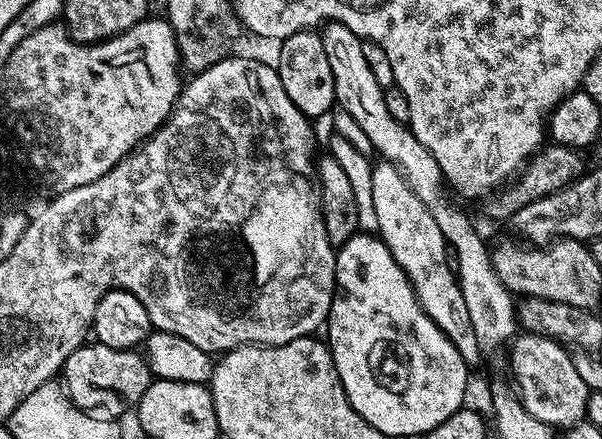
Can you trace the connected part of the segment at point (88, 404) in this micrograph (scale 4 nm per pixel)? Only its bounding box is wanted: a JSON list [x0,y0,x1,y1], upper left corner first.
[60,341,154,417]

